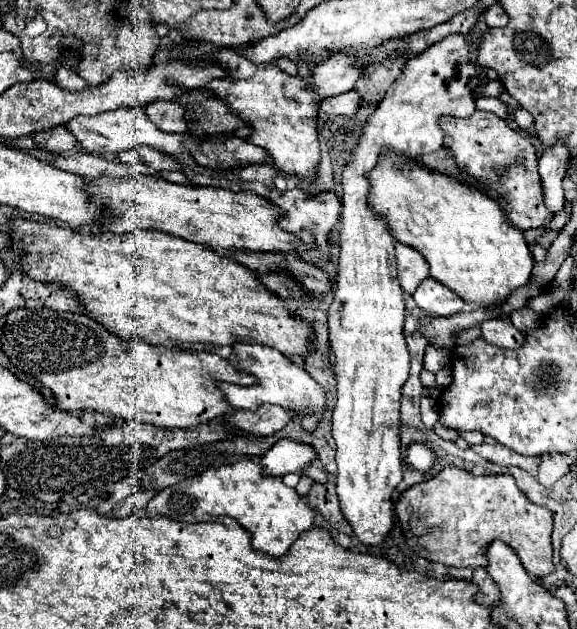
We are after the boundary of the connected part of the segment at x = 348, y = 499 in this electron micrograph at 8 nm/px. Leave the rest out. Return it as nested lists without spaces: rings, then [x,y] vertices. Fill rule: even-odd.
[[[451,33],[447,35],[445,39],[441,39],[439,43],[431,45],[429,49],[425,49],[421,55],[413,57],[407,61],[407,65],[403,67],[401,75],[395,79],[395,83],[387,89],[383,101],[375,107],[373,115],[367,119],[367,125],[363,127],[363,133],[359,137],[359,143],[355,147],[355,151],[351,153],[351,161],[347,163],[345,171],[343,171],[343,207],[341,207],[341,221],[339,221],[339,227],[341,227],[341,259],[339,259],[339,275],[337,275],[337,291],[335,291],[335,299],[329,307],[329,343],[331,343],[331,349],[335,353],[335,379],[337,379],[337,405],[333,409],[333,437],[335,437],[335,445],[337,445],[337,455],[335,455],[335,461],[337,461],[337,495],[339,495],[339,501],[341,501],[341,509],[343,509],[343,515],[347,515],[347,521],[351,523],[353,527],[353,533],[359,537],[361,543],[365,545],[377,545],[381,541],[387,539],[389,531],[393,529],[393,493],[397,489],[397,485],[401,483],[401,451],[399,451],[399,429],[401,429],[401,421],[399,421],[399,399],[401,399],[401,387],[405,385],[407,381],[407,373],[409,373],[409,357],[407,357],[407,343],[403,341],[403,319],[405,319],[405,301],[403,301],[403,291],[399,287],[399,279],[397,279],[397,261],[395,261],[395,239],[391,237],[391,233],[387,231],[385,227],[385,221],[375,215],[369,205],[367,205],[367,191],[369,191],[369,185],[367,185],[367,173],[375,167],[375,161],[379,159],[379,153],[383,147],[391,147],[395,151],[401,151],[405,155],[409,155],[411,159],[419,159],[421,155],[425,153],[431,153],[431,151],[437,151],[443,147],[443,131],[439,127],[439,119],[443,115],[449,115],[449,117],[471,117],[473,111],[475,111],[475,93],[477,93],[477,87],[481,87],[481,77],[483,73],[477,71],[477,65],[475,61],[471,59],[471,51],[475,51],[473,47],[473,39],[471,35],[467,33]]]

